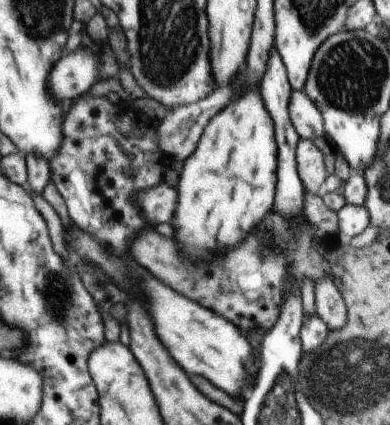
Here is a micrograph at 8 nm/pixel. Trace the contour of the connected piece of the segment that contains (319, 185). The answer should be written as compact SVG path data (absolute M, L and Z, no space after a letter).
M300 140L296 150L297 171L308 193L321 194L328 176L324 155L313 140Z

